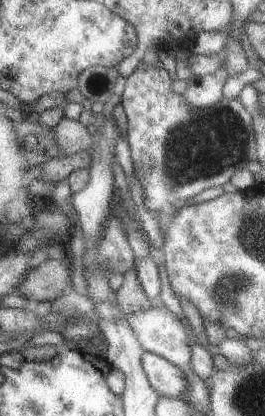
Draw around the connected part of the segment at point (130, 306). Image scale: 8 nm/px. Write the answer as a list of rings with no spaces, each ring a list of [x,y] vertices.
[[[131,267],[131,270],[128,270],[123,276],[122,285],[116,292],[116,301],[121,312],[137,313],[147,310],[153,302],[145,294],[141,283],[138,281],[135,267]]]

